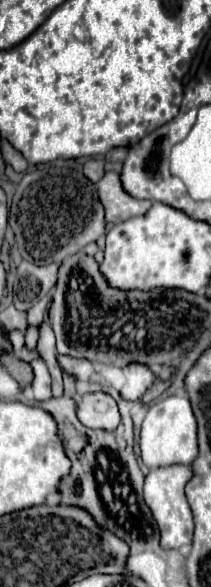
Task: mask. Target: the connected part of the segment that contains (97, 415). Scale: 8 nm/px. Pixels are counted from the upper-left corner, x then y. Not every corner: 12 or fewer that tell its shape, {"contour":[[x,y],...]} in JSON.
{"contour":[[104,392],[76,400],[76,416],[86,428],[114,430],[116,402]]}

